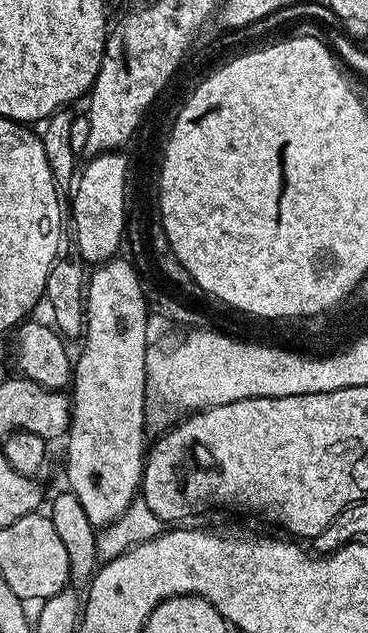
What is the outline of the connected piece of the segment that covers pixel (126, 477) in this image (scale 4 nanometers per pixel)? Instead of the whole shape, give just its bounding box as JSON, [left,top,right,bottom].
[65,256,151,528]

